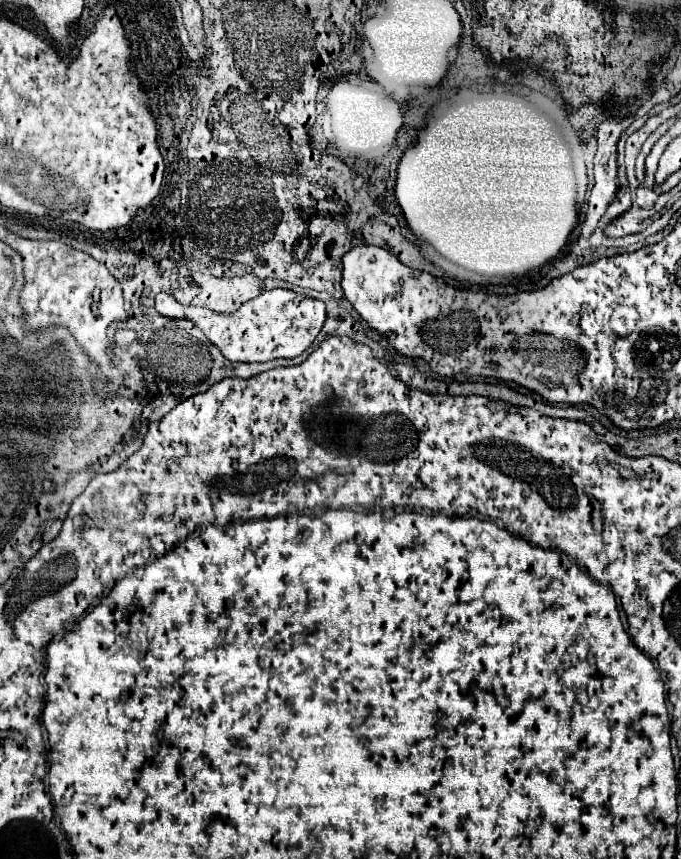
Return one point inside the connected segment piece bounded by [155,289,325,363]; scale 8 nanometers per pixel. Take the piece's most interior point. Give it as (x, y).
(280, 323)

